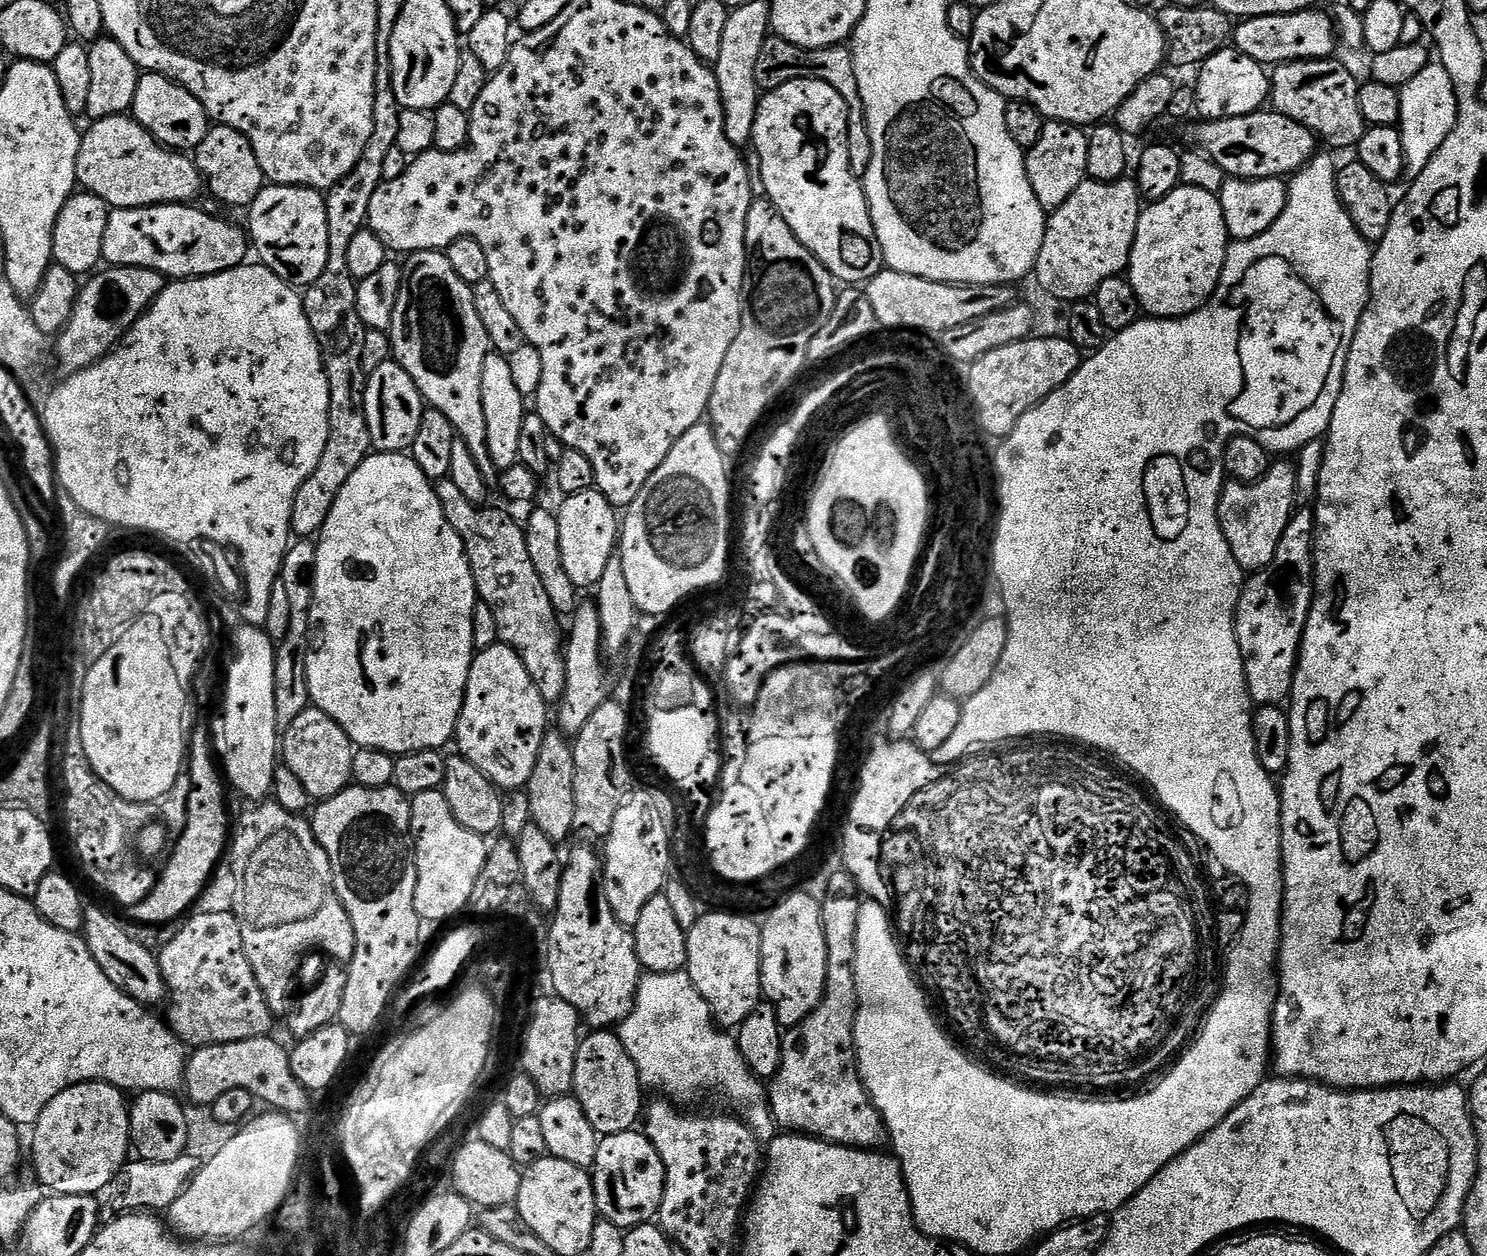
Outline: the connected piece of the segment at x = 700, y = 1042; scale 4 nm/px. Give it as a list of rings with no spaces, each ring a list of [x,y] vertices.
[[[687,971],[641,975],[636,999],[632,1002],[630,1014],[618,1025],[618,1035],[622,1046],[626,1046],[626,1054],[630,1054],[634,1066],[638,1066],[640,1083],[645,1089],[652,1091],[653,1088],[656,1094],[676,1098],[672,1096],[679,1092],[721,1088],[737,1108],[739,1119],[757,1137],[777,1135],[778,1125],[772,1118],[772,1107],[768,1104],[768,1093],[761,1077],[748,1068],[739,1043],[718,1027],[710,1006],[702,994],[698,994]]]

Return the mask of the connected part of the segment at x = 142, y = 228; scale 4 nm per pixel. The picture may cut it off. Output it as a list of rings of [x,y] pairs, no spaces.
[[[156,204],[153,208],[111,209],[106,238],[102,238],[103,263],[117,268],[154,270],[172,280],[191,280],[237,268],[249,259],[250,237],[239,223],[227,224],[220,216],[192,207],[196,206]]]

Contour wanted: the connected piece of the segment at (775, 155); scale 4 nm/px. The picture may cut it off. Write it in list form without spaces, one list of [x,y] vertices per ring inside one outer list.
[[[795,80],[794,82],[786,82],[786,86],[778,86],[773,92],[763,93],[758,106],[758,114],[754,118],[754,134],[750,144],[751,147],[756,147],[756,156],[760,159],[758,180],[759,183],[760,180],[764,183],[763,195],[778,210],[778,214],[782,214],[782,218],[786,218],[786,226],[790,226],[790,230],[794,230],[798,242],[802,242],[802,246],[806,246],[806,250],[813,252],[818,258],[818,262],[822,262],[822,266],[826,266],[826,270],[832,275],[833,280],[844,286],[864,286],[867,285],[869,280],[874,279],[879,272],[885,271],[884,255],[872,225],[872,215],[868,209],[868,199],[864,193],[864,186],[857,176],[852,173],[852,167],[850,166],[846,102],[842,102],[842,98],[838,95],[838,90],[834,90],[834,86],[817,80]]]

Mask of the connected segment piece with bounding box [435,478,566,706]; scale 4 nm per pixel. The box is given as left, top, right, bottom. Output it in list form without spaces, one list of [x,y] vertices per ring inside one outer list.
[[[445,478],[435,485],[436,497],[438,502],[442,502],[442,510],[446,514],[446,518],[450,522],[450,526],[454,526],[454,530],[462,538],[464,549],[468,555],[468,561],[472,567],[474,574],[474,582],[476,583],[476,595],[486,606],[490,606],[490,610],[494,610],[494,622],[498,622],[498,634],[500,635],[499,643],[508,644],[516,651],[518,658],[522,658],[522,666],[526,666],[526,674],[530,674],[530,678],[534,682],[534,686],[538,686],[538,694],[542,694],[544,703],[552,706],[557,702],[563,701],[564,691],[566,690],[566,662],[564,661],[564,649],[566,647],[565,637],[562,635],[562,628],[560,632],[560,624],[556,607],[550,602],[550,594],[546,594],[546,586],[542,586],[542,578],[538,578],[538,570],[534,570],[534,562],[530,562],[530,553],[526,550],[526,538],[524,537],[524,530],[521,521],[515,520],[512,516],[507,516],[504,512],[499,512],[496,508],[488,508],[489,506],[481,506],[479,504],[472,504],[466,498],[466,494],[462,494],[462,490],[458,490],[458,486],[454,486],[451,478]]]

